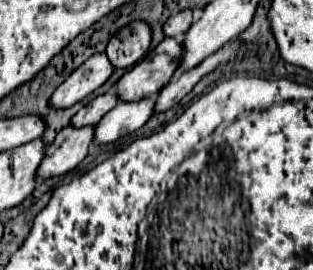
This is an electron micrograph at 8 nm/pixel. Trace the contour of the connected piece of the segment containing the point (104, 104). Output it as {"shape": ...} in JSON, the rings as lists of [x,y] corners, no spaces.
{"shape":[[[104,93],[98,95],[96,99],[92,99],[88,105],[84,105],[74,117],[72,117],[72,125],[74,127],[82,127],[82,125],[96,125],[110,109],[116,107],[120,99],[116,97],[116,93]]]}

